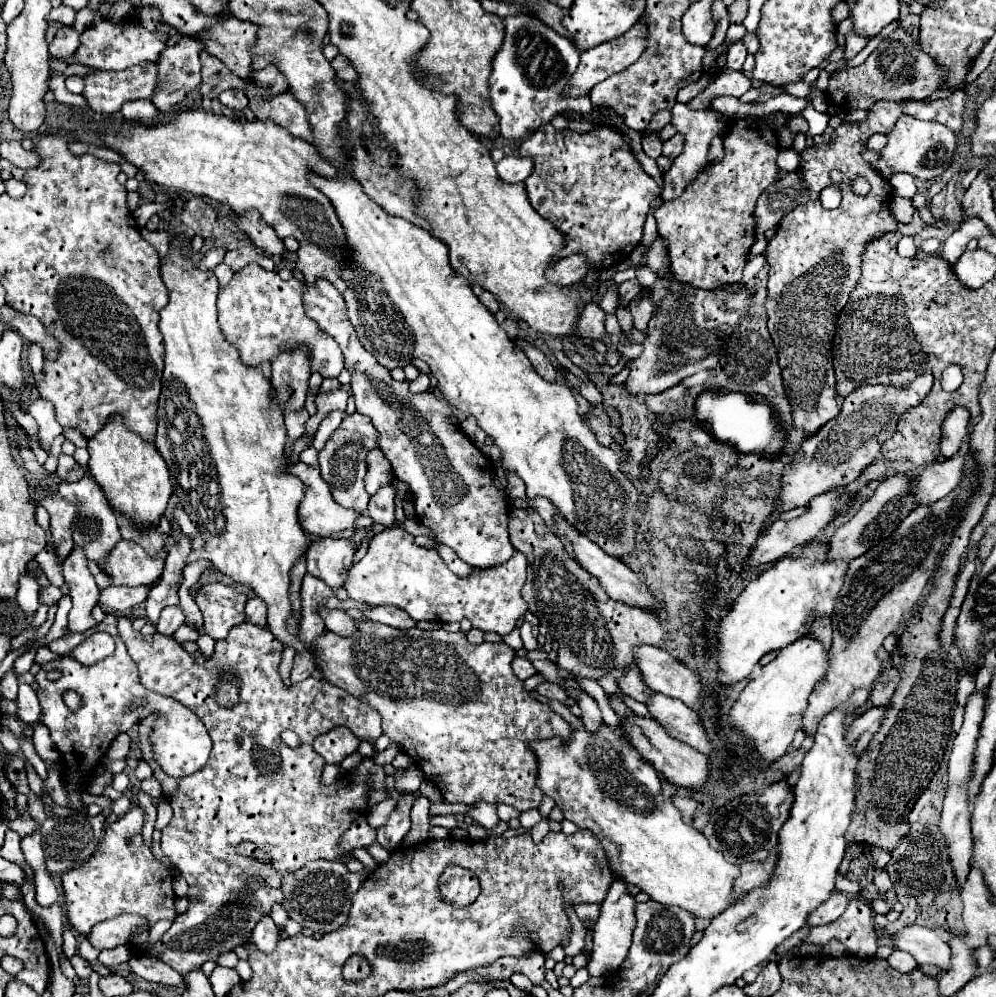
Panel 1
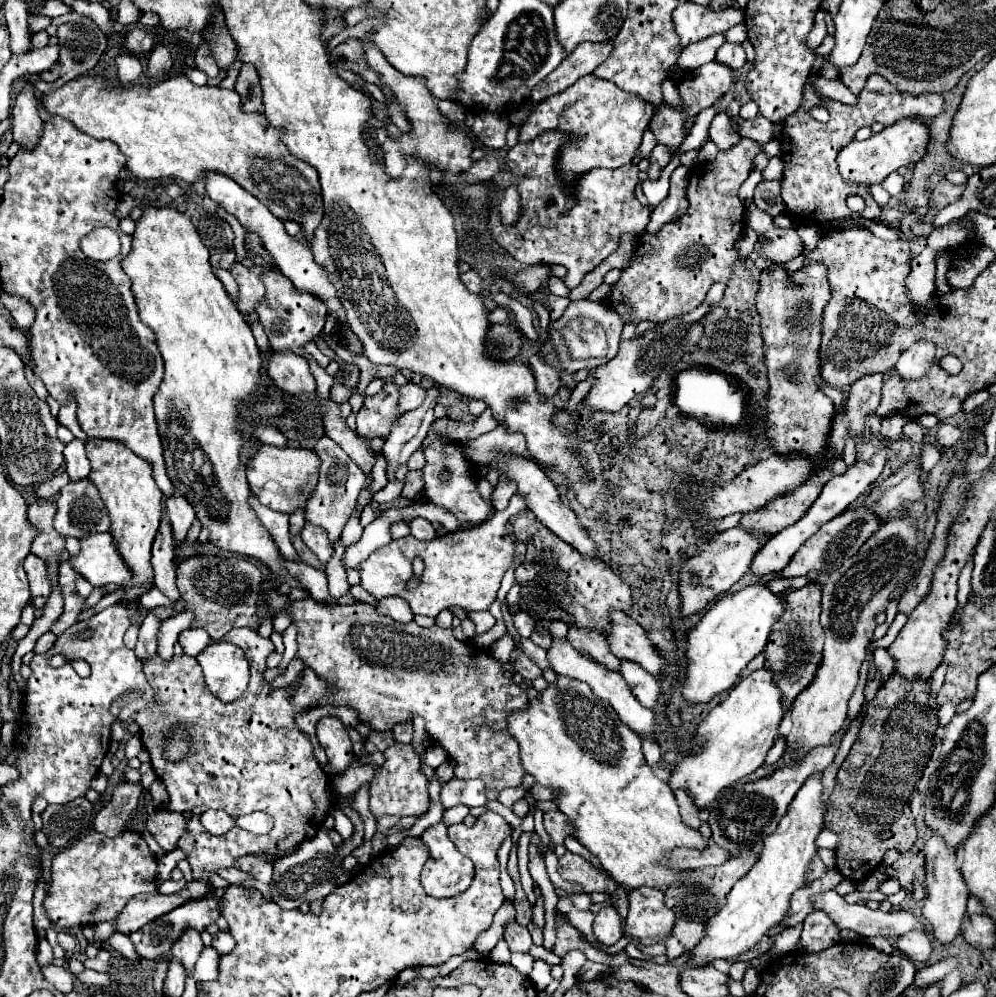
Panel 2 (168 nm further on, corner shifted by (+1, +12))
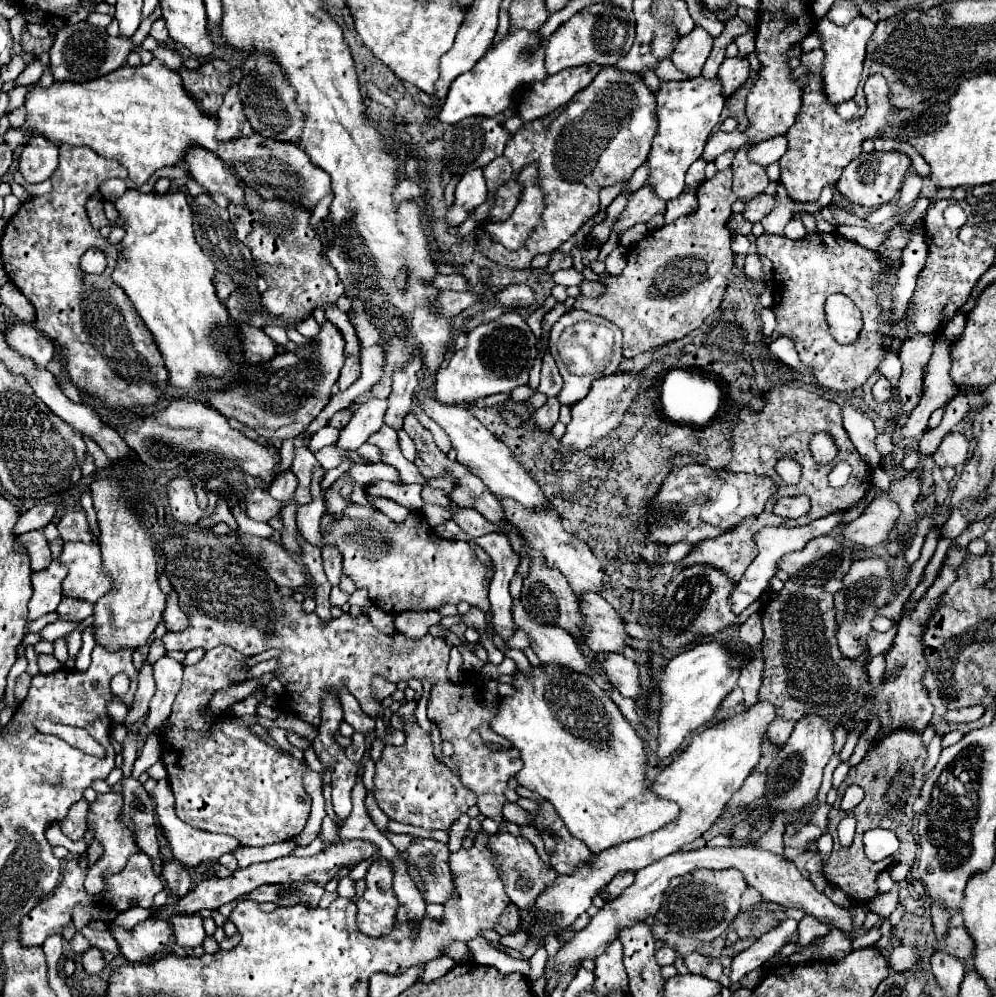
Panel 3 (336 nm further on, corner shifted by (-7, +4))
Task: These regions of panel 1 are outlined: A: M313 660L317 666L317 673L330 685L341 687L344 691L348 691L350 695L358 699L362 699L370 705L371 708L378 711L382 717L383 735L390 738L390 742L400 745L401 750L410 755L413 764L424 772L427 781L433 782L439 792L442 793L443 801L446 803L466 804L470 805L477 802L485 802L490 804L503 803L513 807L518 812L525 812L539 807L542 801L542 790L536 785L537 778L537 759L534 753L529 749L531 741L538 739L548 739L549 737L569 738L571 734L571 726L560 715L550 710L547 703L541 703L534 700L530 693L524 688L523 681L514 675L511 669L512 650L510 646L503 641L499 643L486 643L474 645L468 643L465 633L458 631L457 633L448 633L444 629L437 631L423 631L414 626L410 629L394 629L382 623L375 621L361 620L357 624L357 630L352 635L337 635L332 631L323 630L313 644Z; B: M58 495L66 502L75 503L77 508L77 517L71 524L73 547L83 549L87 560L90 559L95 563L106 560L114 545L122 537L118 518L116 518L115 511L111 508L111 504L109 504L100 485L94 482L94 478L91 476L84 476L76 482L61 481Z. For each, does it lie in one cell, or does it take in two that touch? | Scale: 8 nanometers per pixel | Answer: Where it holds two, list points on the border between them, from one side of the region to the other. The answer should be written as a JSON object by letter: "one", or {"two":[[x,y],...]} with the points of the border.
{"A":"one","B":"one"}

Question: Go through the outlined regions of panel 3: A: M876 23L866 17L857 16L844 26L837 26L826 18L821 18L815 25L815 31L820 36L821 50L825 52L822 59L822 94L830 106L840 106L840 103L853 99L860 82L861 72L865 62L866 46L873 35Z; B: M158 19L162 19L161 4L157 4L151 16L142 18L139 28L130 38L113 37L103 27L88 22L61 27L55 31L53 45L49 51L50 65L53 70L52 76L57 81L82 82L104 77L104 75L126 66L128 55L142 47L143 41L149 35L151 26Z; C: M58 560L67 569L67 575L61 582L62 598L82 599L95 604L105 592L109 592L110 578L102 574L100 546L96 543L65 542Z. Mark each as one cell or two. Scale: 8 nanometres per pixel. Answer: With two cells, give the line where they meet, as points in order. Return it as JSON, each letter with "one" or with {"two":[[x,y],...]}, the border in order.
{"A":"one","B":"one","C":"one"}

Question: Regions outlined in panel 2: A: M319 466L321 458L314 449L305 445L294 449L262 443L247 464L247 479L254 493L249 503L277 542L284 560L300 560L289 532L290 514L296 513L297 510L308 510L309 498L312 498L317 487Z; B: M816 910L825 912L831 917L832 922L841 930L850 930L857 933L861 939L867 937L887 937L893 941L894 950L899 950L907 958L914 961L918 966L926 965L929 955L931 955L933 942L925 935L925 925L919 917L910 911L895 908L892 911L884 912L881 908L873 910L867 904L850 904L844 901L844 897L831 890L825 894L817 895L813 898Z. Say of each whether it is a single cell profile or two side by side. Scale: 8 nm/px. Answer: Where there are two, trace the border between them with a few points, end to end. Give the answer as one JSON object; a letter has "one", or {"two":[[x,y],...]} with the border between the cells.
{"A":{"two":[[254,493],[261,503],[289,514]]},"B":{"two":[[924,934],[916,930],[910,930],[905,934],[899,935],[893,941]]}}

